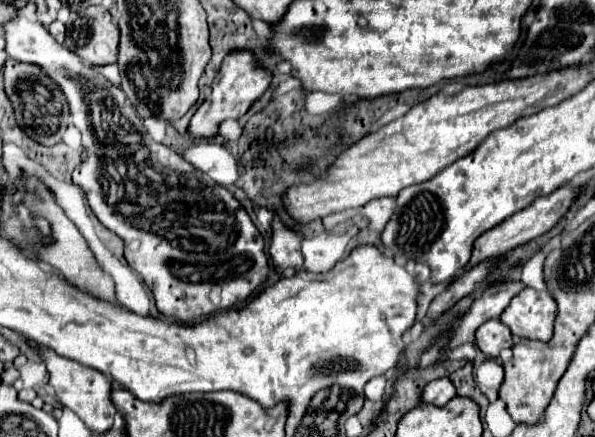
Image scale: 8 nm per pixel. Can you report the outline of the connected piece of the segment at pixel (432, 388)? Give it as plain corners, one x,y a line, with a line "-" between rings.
448,377
428,383
422,391
422,401
432,403
432,405
440,405
440,407
446,405
454,397
456,397
456,387
452,385
452,381

